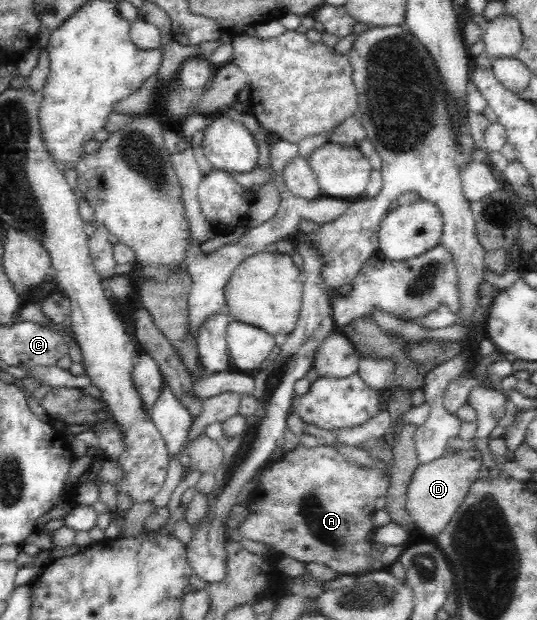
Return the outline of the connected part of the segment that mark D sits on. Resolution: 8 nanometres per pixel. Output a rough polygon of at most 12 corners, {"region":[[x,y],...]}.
{"region":[[459,450],[419,464],[405,504],[417,530],[440,534],[482,455]]}

